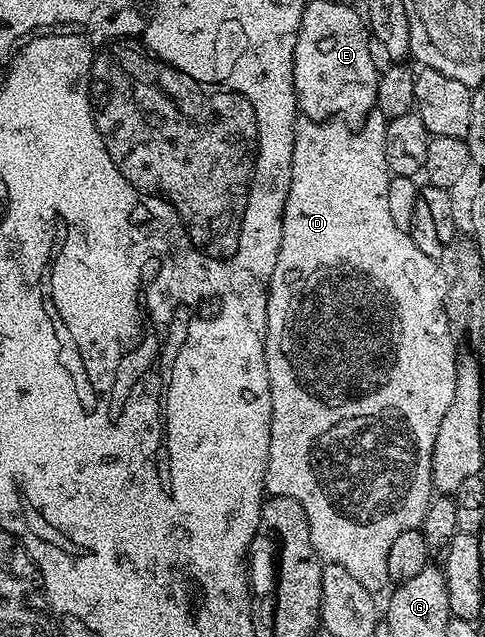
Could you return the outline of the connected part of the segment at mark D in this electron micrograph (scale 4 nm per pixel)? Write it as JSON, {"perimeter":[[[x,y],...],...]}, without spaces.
{"perimeter":[[[372,110],[371,115],[361,123],[358,128],[352,128],[342,120],[328,120],[325,122],[313,122],[299,120],[295,123],[295,139],[293,140],[293,168],[289,180],[289,196],[285,200],[285,212],[283,213],[283,231],[281,232],[281,248],[277,252],[277,268],[273,268],[271,287],[267,289],[267,331],[263,337],[265,348],[265,364],[269,368],[269,392],[271,393],[271,435],[269,436],[269,460],[267,461],[266,493],[271,496],[289,496],[305,508],[305,516],[309,520],[309,536],[313,548],[319,553],[324,563],[332,562],[341,564],[352,576],[361,583],[361,588],[374,591],[375,587],[375,514],[383,521],[383,531],[380,532],[380,543],[386,544],[394,540],[397,531],[413,530],[423,525],[423,517],[427,511],[427,505],[433,497],[431,485],[431,461],[433,460],[433,444],[437,436],[437,428],[441,428],[441,420],[445,412],[449,412],[449,404],[453,404],[453,388],[455,387],[455,367],[457,365],[457,353],[455,354],[456,331],[453,329],[447,315],[447,284],[448,275],[443,274],[436,259],[425,256],[417,244],[413,244],[408,231],[397,228],[393,219],[389,217],[389,180],[393,177],[385,160],[385,132],[387,131],[388,118],[379,110]]]}

